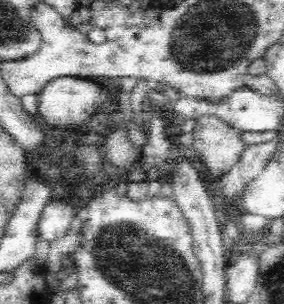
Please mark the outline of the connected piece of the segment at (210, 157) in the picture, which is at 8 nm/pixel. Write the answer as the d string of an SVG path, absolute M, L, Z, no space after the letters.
M216 115L196 118L192 148L199 153L199 167L213 178L222 177L238 162L244 150L243 134Z

